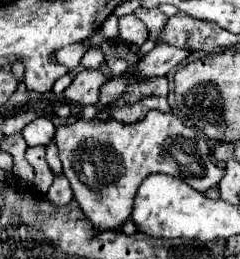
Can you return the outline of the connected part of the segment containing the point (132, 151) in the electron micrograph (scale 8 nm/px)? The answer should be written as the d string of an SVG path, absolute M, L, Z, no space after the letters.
M149 111L145 119L129 125L115 119L79 121L57 127L55 139L63 175L69 179L73 195L87 219L91 219L97 235L105 229L121 227L127 221L133 211L135 193L151 173L179 177L197 191L207 191L223 177L223 169L215 167L209 159L207 143L173 113Z

